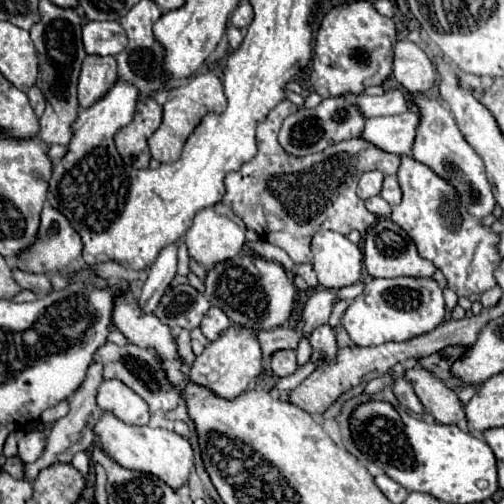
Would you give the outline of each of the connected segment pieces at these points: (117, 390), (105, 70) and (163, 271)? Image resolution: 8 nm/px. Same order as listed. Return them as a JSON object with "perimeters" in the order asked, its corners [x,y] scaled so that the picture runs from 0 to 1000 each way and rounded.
{"perimeters":[[[[216,752],[200,760],[192,800],[204,815],[228,819],[240,835],[256,843],[296,839],[296,804],[236,752]]],[[[173,109],[157,149],[157,208],[181,212],[208,188],[232,157],[232,125],[224,113]]],[[[335,482],[327,486],[308,522],[296,530],[296,550],[284,565],[284,577],[280,577],[280,589],[276,589],[276,605],[288,621],[300,621],[312,601],[319,597],[327,573],[335,569],[339,554],[347,550],[347,538],[351,538],[351,490],[355,482]]]]}

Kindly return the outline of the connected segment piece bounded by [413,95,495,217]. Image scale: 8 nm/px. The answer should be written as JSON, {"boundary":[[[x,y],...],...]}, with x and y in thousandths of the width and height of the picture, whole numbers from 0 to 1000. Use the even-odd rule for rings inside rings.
{"boundary":[[[823,188],[819,204],[831,220],[831,248],[827,268],[819,284],[819,312],[843,327],[851,327],[867,347],[895,359],[895,367],[907,375],[919,407],[927,419],[942,431],[962,431],[982,411],[982,391],[974,383],[974,367],[962,347],[962,327],[954,312],[935,296],[935,288],[919,276],[915,260],[907,256],[907,244],[899,236],[899,224],[883,216],[871,200],[847,196],[839,188]]]}

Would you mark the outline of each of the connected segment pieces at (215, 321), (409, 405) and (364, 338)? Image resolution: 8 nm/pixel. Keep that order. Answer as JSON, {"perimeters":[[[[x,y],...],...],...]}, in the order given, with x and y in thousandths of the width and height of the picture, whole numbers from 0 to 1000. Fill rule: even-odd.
{"perimeters":[[[[419,609],[415,613],[415,621],[403,629],[403,637],[399,637],[399,657],[403,657],[403,665],[415,673],[415,677],[423,677],[423,673],[431,673],[431,665],[442,657],[442,653],[450,653],[458,645],[458,637],[450,633],[450,625],[435,613],[435,609]]],[[[788,748],[784,760],[780,760],[780,776],[784,776],[792,800],[796,800],[804,812],[812,812],[812,815],[819,815],[819,819],[827,819],[827,823],[839,823],[839,819],[843,819],[843,812],[839,812],[839,804],[835,804],[831,788],[823,784],[823,776],[819,776],[819,768],[815,768],[815,760],[812,760],[808,752]]],[[[859,550],[728,554],[724,577],[696,597],[677,641],[704,685],[732,688],[768,677],[808,677],[859,657],[883,633],[879,573]]]]}

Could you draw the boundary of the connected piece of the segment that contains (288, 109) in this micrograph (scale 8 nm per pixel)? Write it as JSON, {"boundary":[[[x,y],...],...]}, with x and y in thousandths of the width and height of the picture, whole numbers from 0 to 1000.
{"boundary":[[[565,196],[510,252],[510,308],[482,323],[474,339],[446,347],[446,387],[438,399],[486,438],[490,454],[502,454],[518,474],[569,498],[585,522],[621,522],[613,478],[629,458],[657,454],[692,466],[708,454],[720,466],[728,450],[748,438],[710,391],[708,359],[724,339],[788,343],[796,312],[764,304],[720,276],[677,280],[609,312],[573,308],[554,288],[550,264],[562,236],[581,220],[589,220],[589,212]]]}

